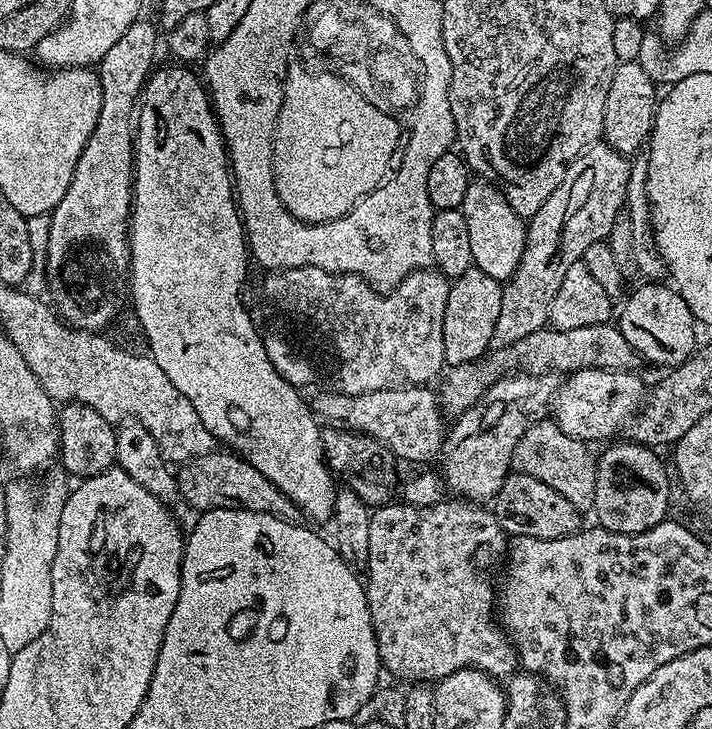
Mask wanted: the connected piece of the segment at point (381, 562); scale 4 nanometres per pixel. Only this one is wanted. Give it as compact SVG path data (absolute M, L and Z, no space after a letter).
M448 498L439 504L431 504L425 508L419 508L416 504L393 502L384 504L375 509L370 518L370 558L366 569L366 591L368 605L370 606L370 622L374 626L374 634L378 642L378 654L385 673L397 676L400 680L412 680L408 682L439 682L445 680L450 674L454 674L463 668L476 668L479 672L487 672L493 678L507 678L517 671L518 657L516 650L509 640L507 632L500 627L495 619L488 620L488 615L493 615L494 601L498 592L492 589L492 576L488 571L495 560L503 561L506 556L506 533L498 521L495 511L486 509L479 503L463 498Z

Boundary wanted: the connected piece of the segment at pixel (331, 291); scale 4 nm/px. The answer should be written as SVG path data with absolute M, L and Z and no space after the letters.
M298 266L281 268L267 273L264 292L276 308L301 316L308 324L313 324L328 339L332 352L336 355L336 380L339 391L347 396L357 396L373 392L379 388L395 388L401 382L408 386L424 386L436 375L445 371L442 350L442 322L446 318L449 279L435 270L411 272L391 290L373 288L361 276L349 272L331 272L318 266Z

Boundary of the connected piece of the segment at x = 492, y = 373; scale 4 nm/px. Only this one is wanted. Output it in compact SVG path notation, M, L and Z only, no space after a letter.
M615 323L599 324L598 326L578 326L578 330L570 330L569 332L558 332L551 326L545 326L534 334L526 334L526 338L522 338L517 344L512 344L509 348L501 348L492 350L483 358L473 361L472 364L458 364L447 369L446 375L443 377L444 385L438 388L438 399L442 405L443 411L449 417L455 418L463 414L466 410L470 410L470 406L474 406L484 397L486 390L494 381L500 379L501 376L507 376L519 366L523 360L528 360L527 371L532 374L563 374L577 372L583 368L609 368L610 370L618 370L619 372L627 372L635 369L638 364L636 351L630 346L630 342L626 342L626 338L622 338L619 327Z

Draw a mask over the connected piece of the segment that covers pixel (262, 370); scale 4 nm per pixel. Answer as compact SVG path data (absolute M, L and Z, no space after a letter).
M184 66L176 68L157 67L148 78L142 93L142 103L138 108L140 125L138 126L138 139L140 140L140 165L135 168L134 173L134 195L132 197L132 214L130 217L130 241L134 246L134 298L136 304L140 304L140 317L142 323L148 324L148 337L150 342L147 351L153 360L162 366L162 374L174 382L175 388L181 394L186 394L198 410L198 418L202 418L202 426L210 430L221 445L227 446L237 456L241 456L246 463L254 466L258 474L263 474L265 478L270 478L290 502L299 510L301 517L309 516L312 520L331 521L332 511L334 510L334 498L338 487L334 474L328 469L328 463L324 461L324 451L322 450L322 438L320 437L322 428L316 419L316 413L312 411L309 401L300 397L301 389L295 384L286 382L278 370L274 370L274 362L266 354L264 336L256 329L256 324L252 321L250 313L244 309L244 304L240 301L240 291L244 288L244 275L248 272L250 265L250 252L246 247L246 229L240 218L237 197L234 195L234 177L230 171L230 161L226 151L226 145L212 107L212 101L201 77L196 76Z

